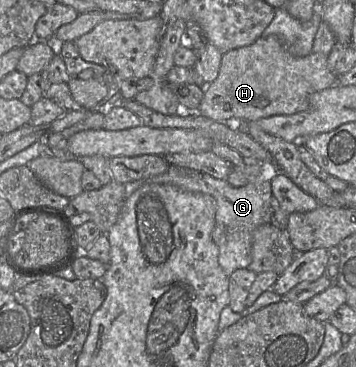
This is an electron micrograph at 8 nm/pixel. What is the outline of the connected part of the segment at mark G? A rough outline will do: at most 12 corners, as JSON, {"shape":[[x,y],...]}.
{"shape":[[170,166],[145,182],[213,196],[213,238],[228,276],[252,262],[253,233],[271,223],[270,181],[234,187]]}

